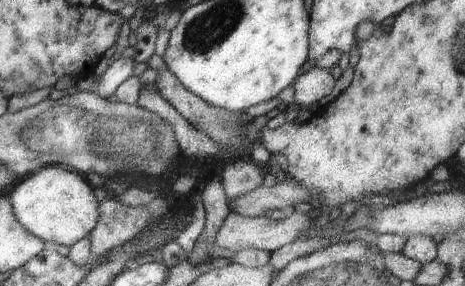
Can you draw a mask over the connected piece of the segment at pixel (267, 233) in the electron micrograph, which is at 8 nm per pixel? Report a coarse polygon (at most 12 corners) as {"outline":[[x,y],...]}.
{"outline":[[231,211],[215,248],[271,252],[313,229],[315,211],[283,220]]}

